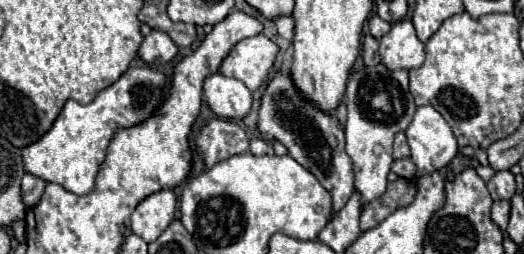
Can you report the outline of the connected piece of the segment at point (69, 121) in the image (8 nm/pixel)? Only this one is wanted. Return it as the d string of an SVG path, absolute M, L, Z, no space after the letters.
M129 68L115 84L101 90L89 104L67 100L51 130L21 150L25 170L45 182L55 182L73 194L89 194L95 186L105 148L117 128L129 128L149 118L165 98L165 76L151 68Z

